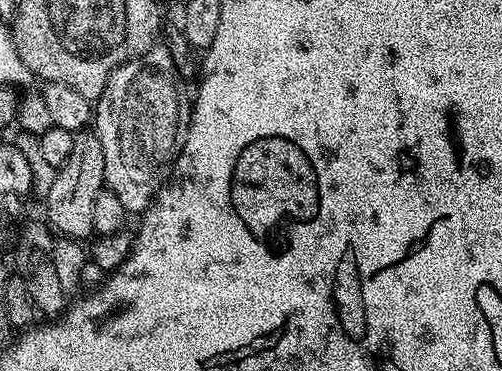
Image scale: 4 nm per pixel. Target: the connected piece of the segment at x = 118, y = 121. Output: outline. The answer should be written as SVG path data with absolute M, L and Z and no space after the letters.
M157 44L144 53L143 58L124 63L119 66L117 70L112 73L110 80L106 84L106 88L102 92L102 96L95 99L94 102L94 132L98 136L98 140L102 140L102 156L106 160L106 176L104 177L104 185L107 189L112 191L114 196L118 196L118 200L122 200L122 208L129 215L135 216L143 215L144 211L152 205L154 195L159 191L160 187L164 185L166 179L169 177L170 171L174 166L174 155L178 150L178 134L176 138L176 129L181 129L182 118L180 122L180 94L176 91L176 78L178 79L178 71L174 60L172 59L172 51L168 49L167 45Z

